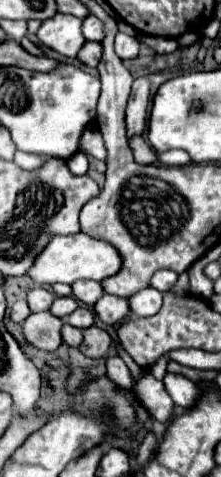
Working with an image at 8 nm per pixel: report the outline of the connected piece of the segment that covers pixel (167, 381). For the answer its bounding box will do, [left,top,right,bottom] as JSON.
[164,374,200,408]

